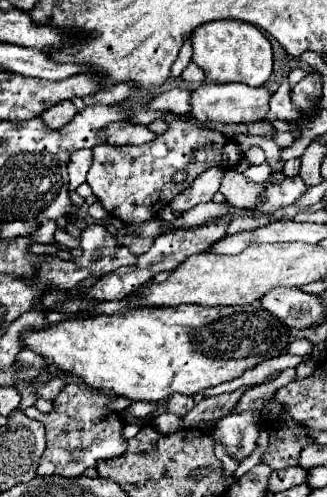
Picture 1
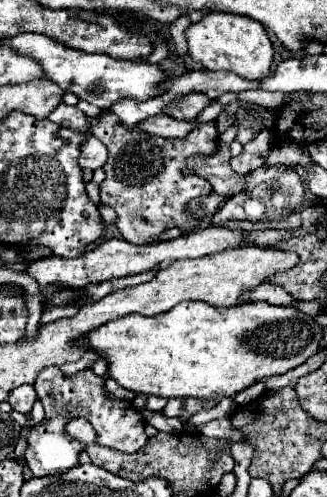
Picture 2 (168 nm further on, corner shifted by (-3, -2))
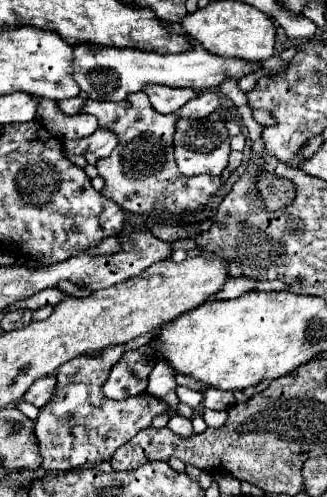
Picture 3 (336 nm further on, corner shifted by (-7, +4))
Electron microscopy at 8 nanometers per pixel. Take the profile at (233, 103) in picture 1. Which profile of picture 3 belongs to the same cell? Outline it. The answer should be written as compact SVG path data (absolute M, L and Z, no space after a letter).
M159 84L147 86L143 92L149 96L151 106L161 114L177 112L185 102L197 96L197 92L191 88L169 88L169 86L159 86Z

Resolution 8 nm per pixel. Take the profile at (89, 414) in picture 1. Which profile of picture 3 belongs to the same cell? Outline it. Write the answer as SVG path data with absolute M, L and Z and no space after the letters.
M111 346L95 356L79 356L57 368L55 392L39 410L39 418L35 422L43 470L67 472L95 460L109 460L119 446L129 442L143 428L149 428L151 420L165 412L165 406L147 392L119 402L103 396L101 384L121 356L123 346Z

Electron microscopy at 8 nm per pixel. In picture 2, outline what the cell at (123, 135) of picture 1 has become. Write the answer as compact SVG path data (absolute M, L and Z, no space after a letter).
M157 114L147 118L147 122L141 122L139 126L143 126L143 130L147 130L149 134L157 134L163 138L181 138L181 136L187 136L197 126L197 118L175 120L167 114Z

